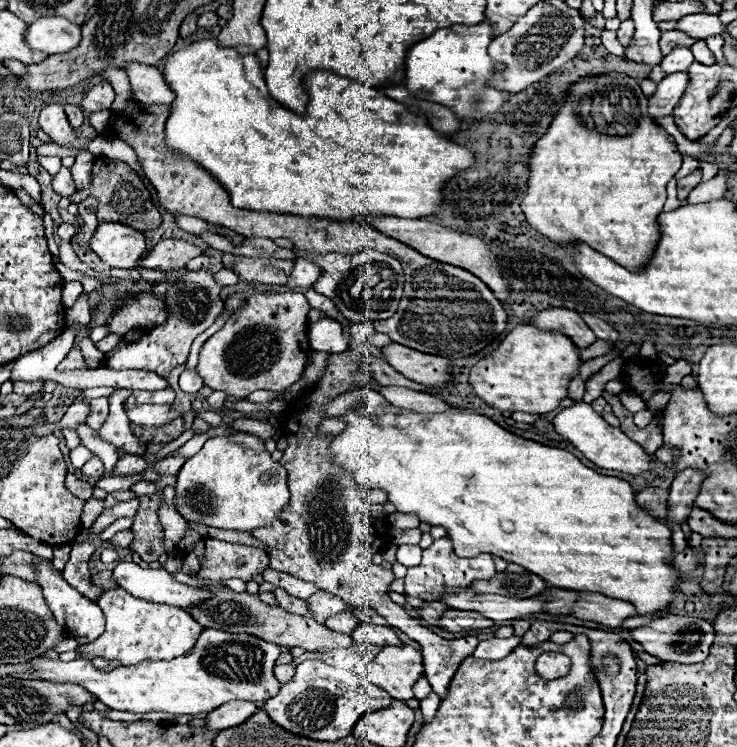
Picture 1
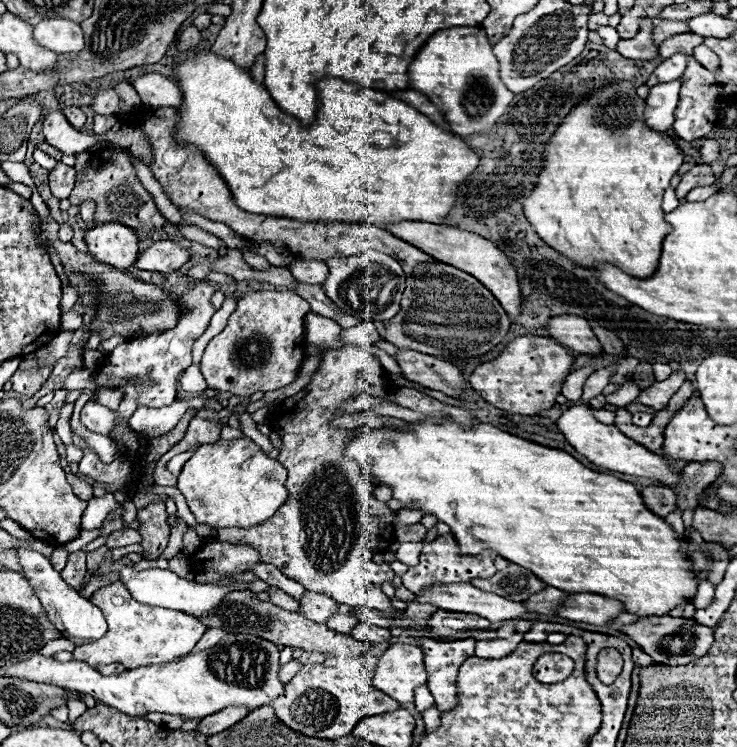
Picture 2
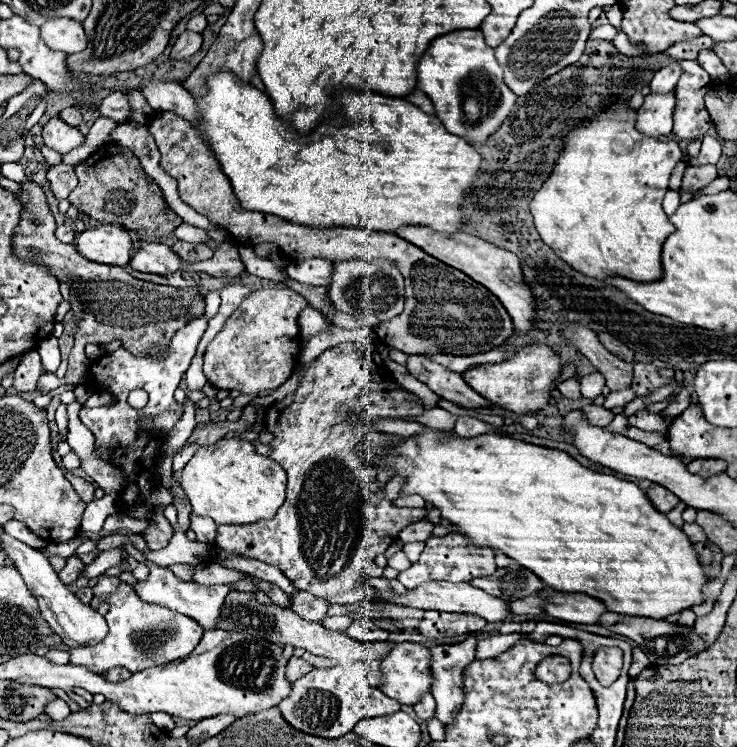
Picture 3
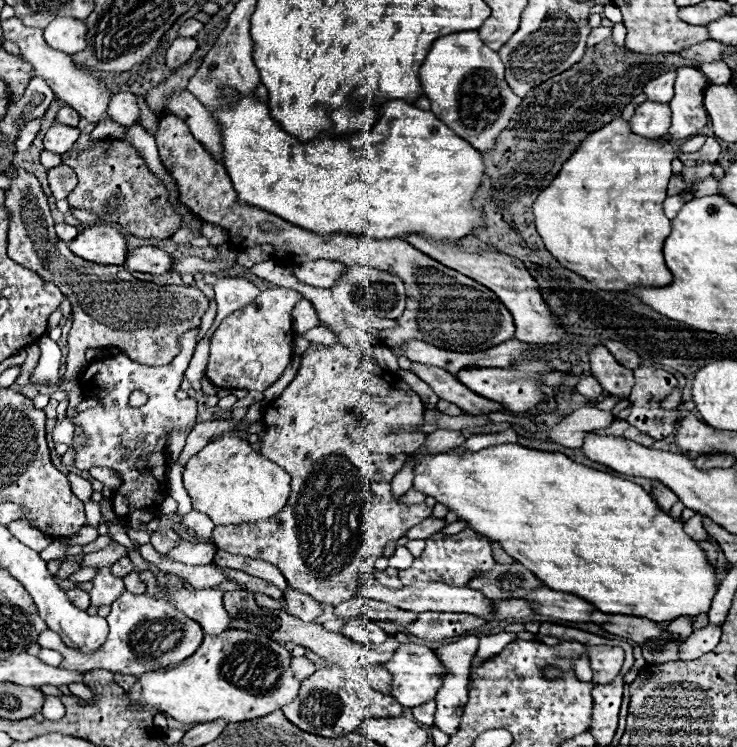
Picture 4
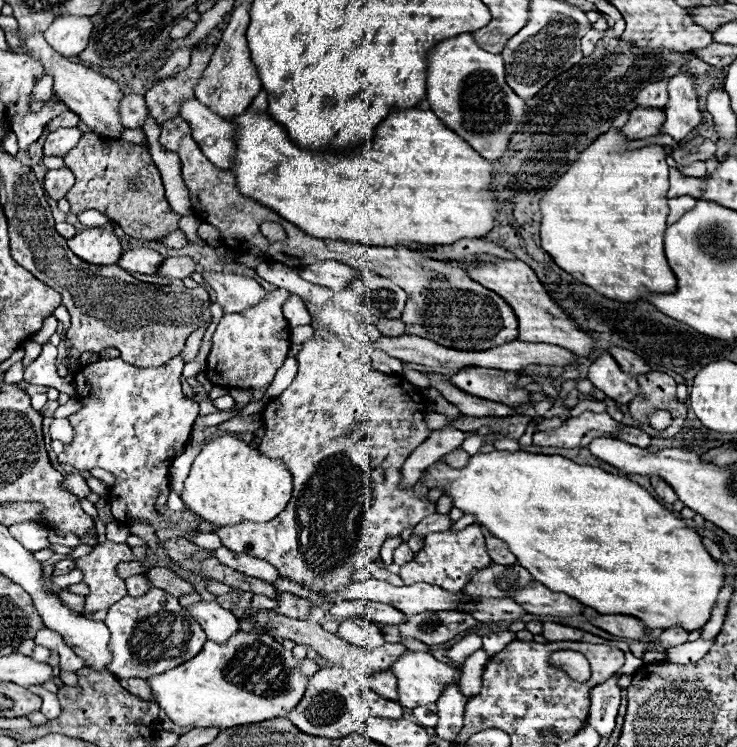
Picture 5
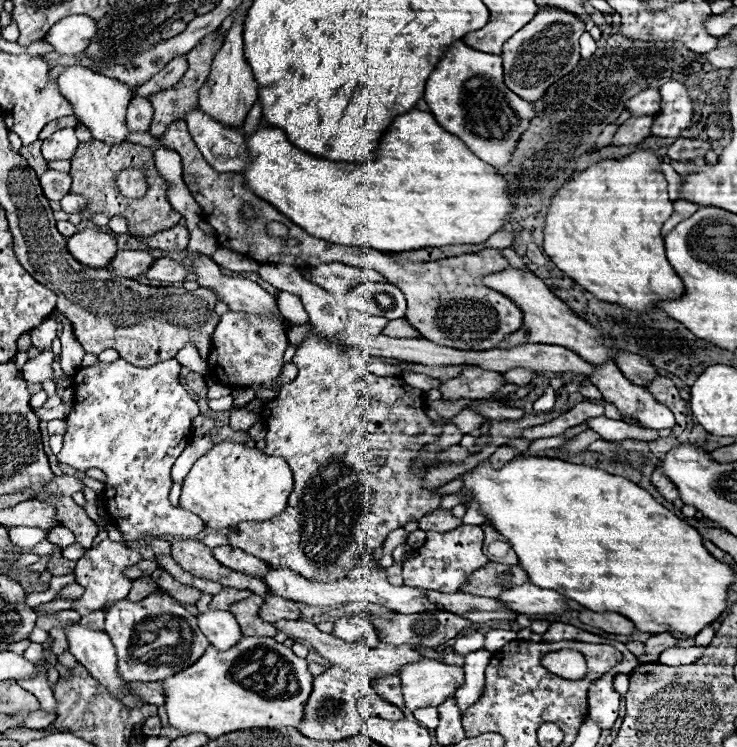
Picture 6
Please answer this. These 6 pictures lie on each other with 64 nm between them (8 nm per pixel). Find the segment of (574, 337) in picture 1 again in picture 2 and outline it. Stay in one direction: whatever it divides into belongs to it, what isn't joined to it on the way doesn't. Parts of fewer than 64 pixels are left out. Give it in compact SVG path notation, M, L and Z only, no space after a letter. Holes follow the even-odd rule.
M550 316L546 330L552 338L580 354L598 354L602 350L600 342L590 330L590 324L582 316Z

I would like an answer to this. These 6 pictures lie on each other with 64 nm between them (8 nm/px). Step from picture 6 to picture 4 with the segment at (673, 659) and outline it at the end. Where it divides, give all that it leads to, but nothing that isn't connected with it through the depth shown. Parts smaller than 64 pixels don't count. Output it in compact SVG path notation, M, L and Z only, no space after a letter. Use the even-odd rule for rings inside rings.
M706 624L692 632L692 636L680 646L680 660L696 660L706 652L712 652L720 640L720 626Z

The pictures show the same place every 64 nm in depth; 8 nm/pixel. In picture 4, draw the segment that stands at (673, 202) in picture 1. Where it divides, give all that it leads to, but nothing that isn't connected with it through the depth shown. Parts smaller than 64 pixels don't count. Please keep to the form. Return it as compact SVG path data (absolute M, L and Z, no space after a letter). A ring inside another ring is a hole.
M680 194L668 196L668 198L664 200L664 212L666 212L666 216L668 216L668 218L674 218L674 216L678 214L678 210L682 208L682 204L684 204L684 200L682 200Z

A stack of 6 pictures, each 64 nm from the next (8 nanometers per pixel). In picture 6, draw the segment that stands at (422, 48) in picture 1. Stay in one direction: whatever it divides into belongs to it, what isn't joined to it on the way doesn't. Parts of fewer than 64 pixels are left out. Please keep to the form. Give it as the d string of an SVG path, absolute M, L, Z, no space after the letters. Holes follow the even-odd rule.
M462 38L450 44L434 66L426 82L424 100L444 130L456 134L478 158L492 166L510 162L518 138L534 116L532 104L506 88L502 78L502 58L474 50L464 44Z

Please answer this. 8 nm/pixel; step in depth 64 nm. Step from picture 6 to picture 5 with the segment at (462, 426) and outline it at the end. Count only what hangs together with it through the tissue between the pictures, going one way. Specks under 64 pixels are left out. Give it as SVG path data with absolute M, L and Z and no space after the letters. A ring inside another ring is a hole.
M427 413L425 415L425 421L428 425L428 427L434 431L434 430L438 430L442 427L444 427L444 425L448 425L450 424L450 422L452 422L452 420L455 420L456 418L449 418L446 417L443 414L439 414L439 413Z

